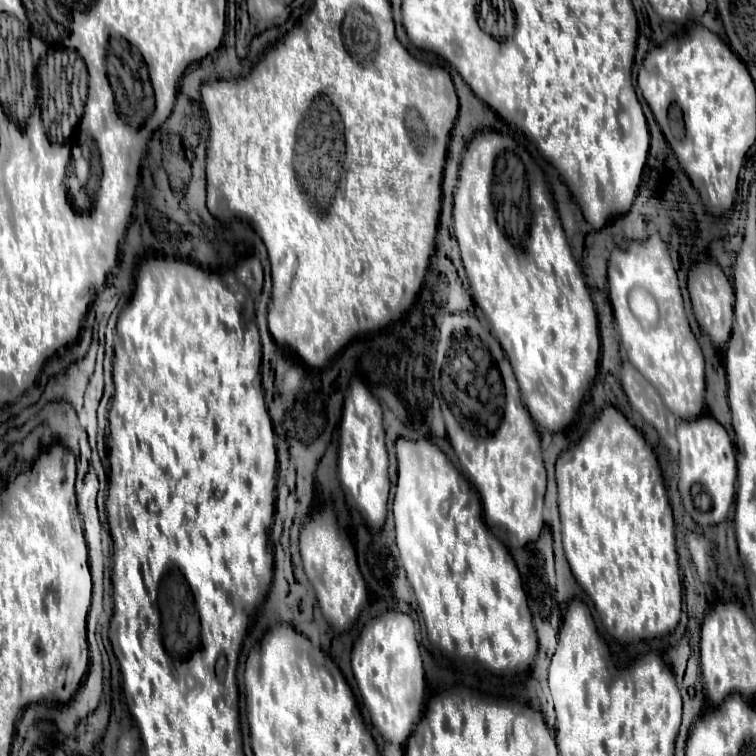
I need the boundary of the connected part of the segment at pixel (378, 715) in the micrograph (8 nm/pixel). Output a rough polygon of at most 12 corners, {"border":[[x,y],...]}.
{"border":[[372,619],[352,671],[372,725],[404,745],[424,707],[414,621]]}

